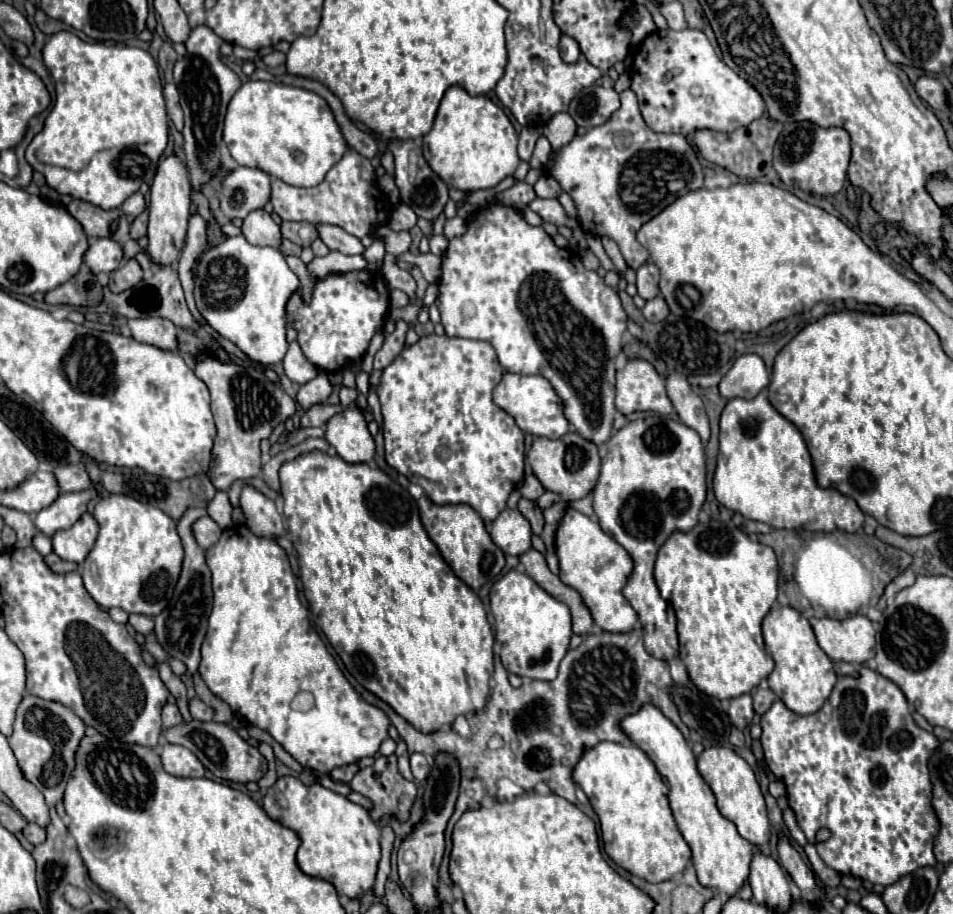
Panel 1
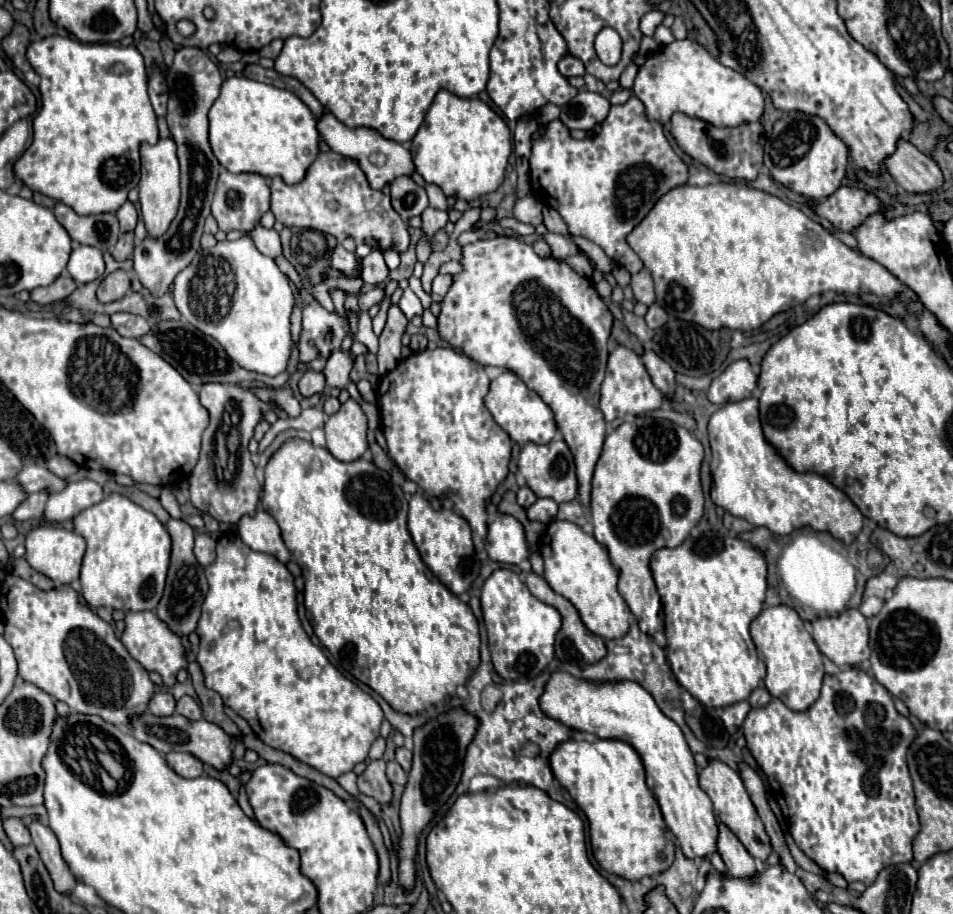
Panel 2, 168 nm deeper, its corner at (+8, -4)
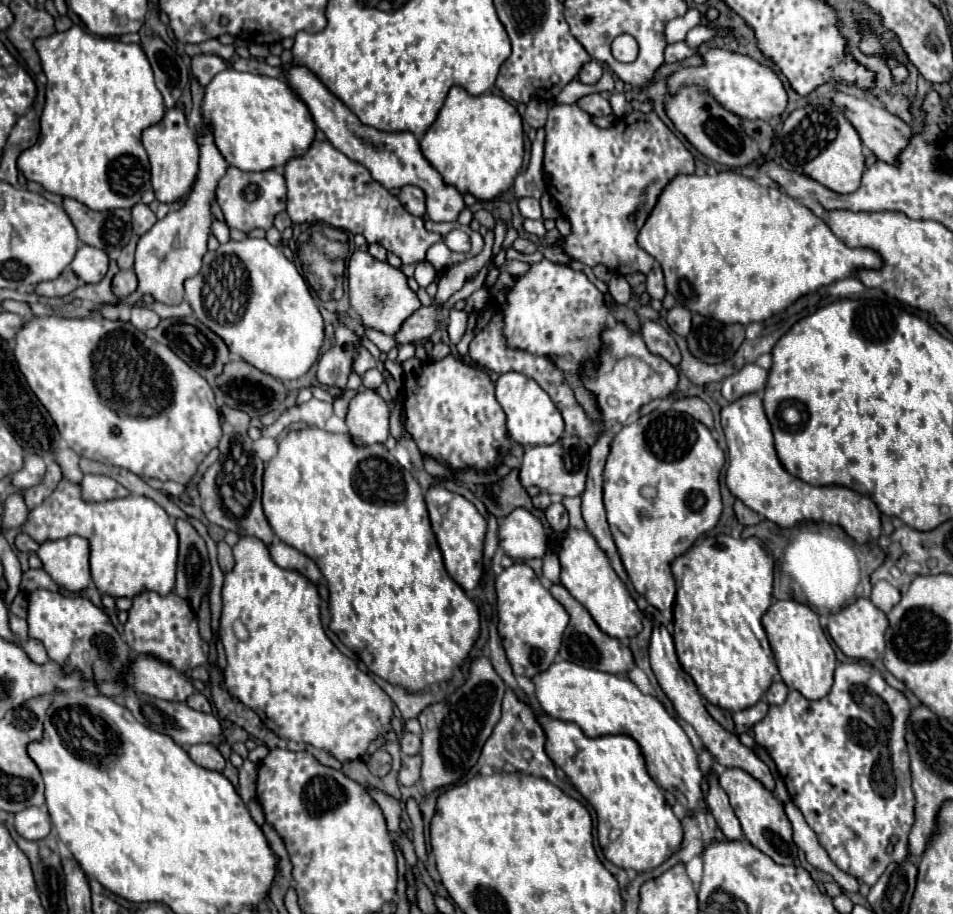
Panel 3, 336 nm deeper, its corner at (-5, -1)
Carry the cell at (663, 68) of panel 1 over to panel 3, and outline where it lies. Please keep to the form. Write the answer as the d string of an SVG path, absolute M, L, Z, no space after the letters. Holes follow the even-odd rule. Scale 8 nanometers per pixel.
M708 49L702 55L702 65L682 67L666 79L668 95L676 93L676 89L682 89L684 85L700 85L720 105L724 105L724 109L728 109L744 119L770 121L772 117L780 115L788 103L788 95L782 87L782 81L778 79L778 75L772 69L756 63L754 59L750 59L746 55L724 51L724 49Z

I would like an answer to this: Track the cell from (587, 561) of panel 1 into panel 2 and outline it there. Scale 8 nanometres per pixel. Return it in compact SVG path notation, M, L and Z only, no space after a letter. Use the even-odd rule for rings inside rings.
M553 520L541 540L541 556L545 560L545 580L567 598L579 612L583 624L605 640L623 638L630 628L631 610L617 592L619 572L609 562L607 550L573 522Z

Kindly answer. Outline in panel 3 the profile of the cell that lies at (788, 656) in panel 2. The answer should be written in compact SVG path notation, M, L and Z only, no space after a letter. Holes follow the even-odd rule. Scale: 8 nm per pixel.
M776 601L764 613L762 627L768 635L778 671L786 687L800 691L810 701L826 697L832 689L836 655L818 623L818 615L808 605L802 605L798 601Z

